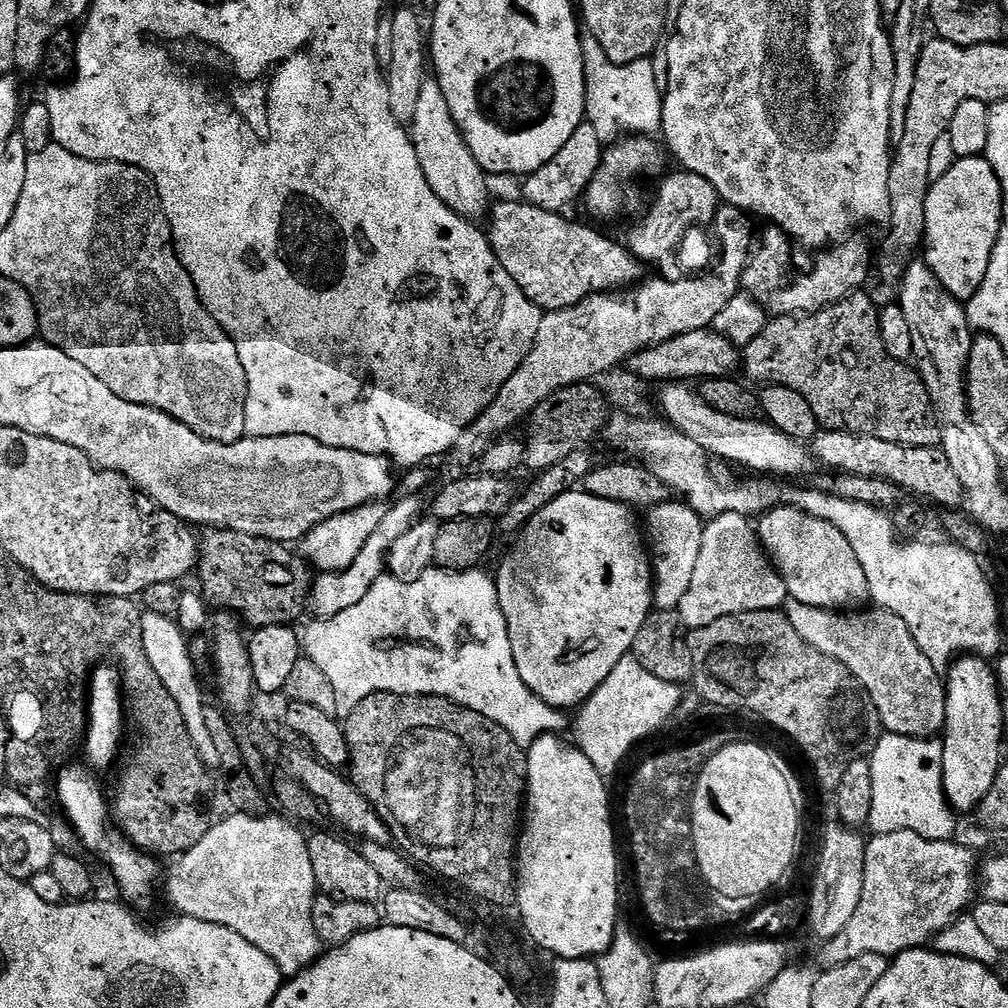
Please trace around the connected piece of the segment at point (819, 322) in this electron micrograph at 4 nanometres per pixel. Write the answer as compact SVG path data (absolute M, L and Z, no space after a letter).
M861 290L847 296L842 302L808 316L778 316L769 319L762 332L743 349L742 358L746 360L749 376L747 379L757 380L752 382L760 386L769 384L802 394L802 398L810 402L817 421L833 432L882 438L882 442L898 442L902 446L915 448L939 445L938 413L924 385L924 379L915 367L886 354L886 346L880 337L880 308L866 293Z

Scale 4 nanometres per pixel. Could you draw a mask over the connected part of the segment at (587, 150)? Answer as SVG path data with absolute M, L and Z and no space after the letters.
M590 122L580 124L578 130L570 136L570 142L566 142L566 146L562 146L562 150L558 150L558 154L554 154L554 158L542 166L542 170L532 173L523 181L523 199L542 210L567 213L567 208L579 196L581 199L587 193L590 182L604 162L605 151L605 141L598 134L597 128Z

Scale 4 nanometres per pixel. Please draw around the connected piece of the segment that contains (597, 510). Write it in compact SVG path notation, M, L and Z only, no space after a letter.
M580 490L562 494L562 498L554 498L546 510L534 514L534 518L526 527L520 529L515 537L516 545L508 552L508 557L494 574L498 600L506 614L506 626L510 630L510 650L514 650L514 662L518 666L518 674L522 674L522 682L536 696L541 696L547 704L557 710L579 709L580 705L588 700L610 678L610 670L622 662L622 658L629 655L636 647L638 630L646 622L646 618L654 611L654 573L649 549L646 547L646 536L642 531L642 524L636 521L637 513L627 504L610 502L589 492Z

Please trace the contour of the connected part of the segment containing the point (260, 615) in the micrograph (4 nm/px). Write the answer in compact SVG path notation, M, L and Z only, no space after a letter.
M209 527L199 541L198 573L202 595L209 605L227 610L240 617L249 629L255 630L279 624L295 625L296 619L310 608L314 569L299 551L291 552L287 543L267 540L254 534L235 532L233 528Z

